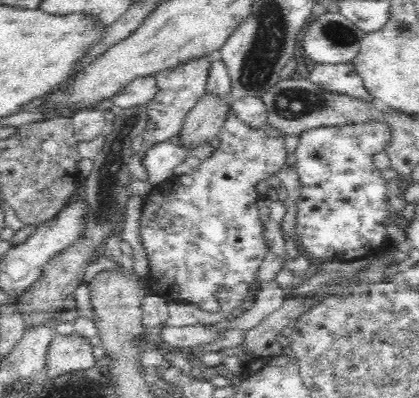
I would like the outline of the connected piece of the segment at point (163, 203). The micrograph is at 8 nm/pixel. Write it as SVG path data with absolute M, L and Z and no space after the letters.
M229 114L216 138L216 150L208 159L189 174L171 176L153 186L143 197L143 205L139 219L139 235L150 261L150 272L147 285L154 295L163 297L169 303L187 302L197 305L209 312L219 311L216 293L221 288L232 288L243 284L244 301L240 308L248 312L259 299L261 283L258 273L265 254L270 247L264 236L264 224L257 210L259 181L264 182L272 174L276 174L286 165L285 134L267 124L256 132L245 128L241 120Z

